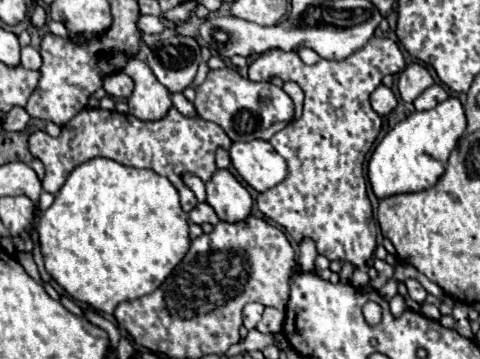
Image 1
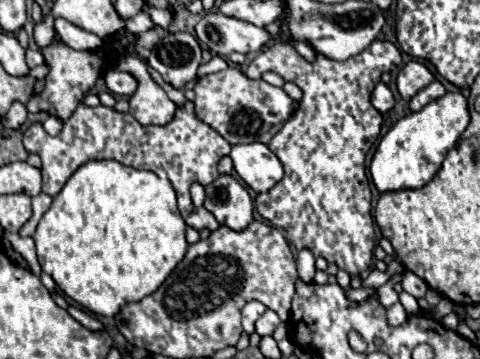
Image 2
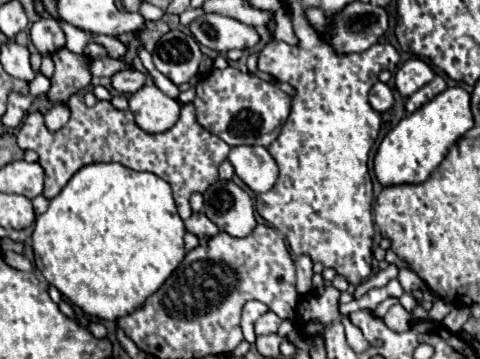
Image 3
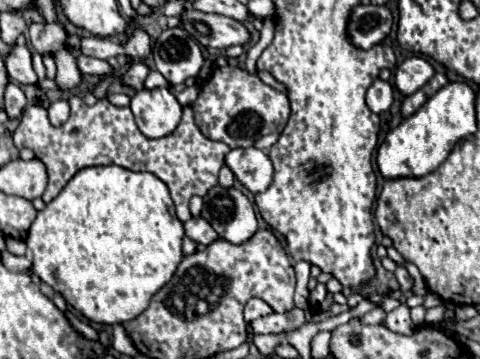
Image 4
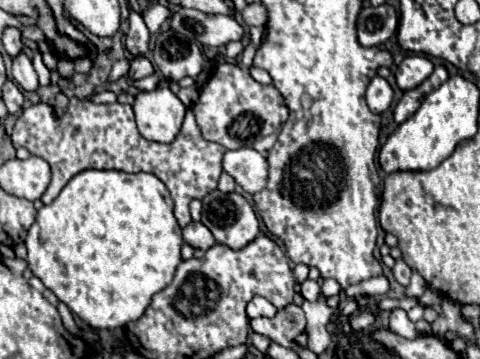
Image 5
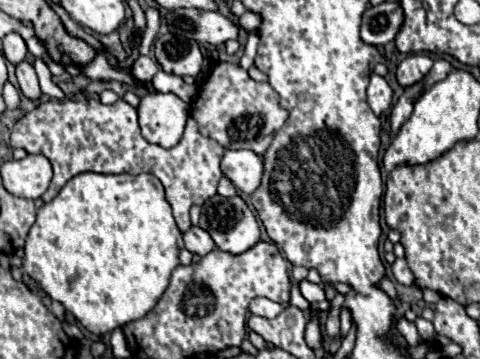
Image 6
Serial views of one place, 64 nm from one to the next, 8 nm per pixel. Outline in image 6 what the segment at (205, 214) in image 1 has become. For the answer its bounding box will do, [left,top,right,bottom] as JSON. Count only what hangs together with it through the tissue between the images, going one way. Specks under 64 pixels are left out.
[182,226,216,256]

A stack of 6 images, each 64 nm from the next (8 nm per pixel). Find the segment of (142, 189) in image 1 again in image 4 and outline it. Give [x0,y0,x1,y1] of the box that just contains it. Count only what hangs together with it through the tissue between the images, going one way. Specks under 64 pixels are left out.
[26,166,184,324]

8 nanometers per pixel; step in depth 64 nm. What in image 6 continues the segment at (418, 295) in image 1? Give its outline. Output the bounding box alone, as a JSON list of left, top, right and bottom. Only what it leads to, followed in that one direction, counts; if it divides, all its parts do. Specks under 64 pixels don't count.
[392,258,414,286]

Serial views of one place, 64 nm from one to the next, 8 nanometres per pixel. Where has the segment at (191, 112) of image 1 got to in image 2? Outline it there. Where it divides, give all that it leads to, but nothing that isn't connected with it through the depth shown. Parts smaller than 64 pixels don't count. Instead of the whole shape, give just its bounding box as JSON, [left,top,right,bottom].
[150,68,186,108]

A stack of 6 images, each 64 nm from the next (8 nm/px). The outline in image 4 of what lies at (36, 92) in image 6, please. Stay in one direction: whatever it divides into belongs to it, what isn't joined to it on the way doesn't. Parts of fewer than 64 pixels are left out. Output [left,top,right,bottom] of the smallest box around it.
[4,44,38,86]

